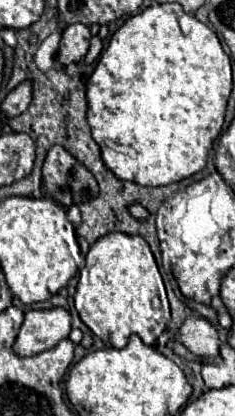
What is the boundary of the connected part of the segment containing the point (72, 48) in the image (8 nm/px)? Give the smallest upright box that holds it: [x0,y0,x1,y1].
[59,23,91,65]

